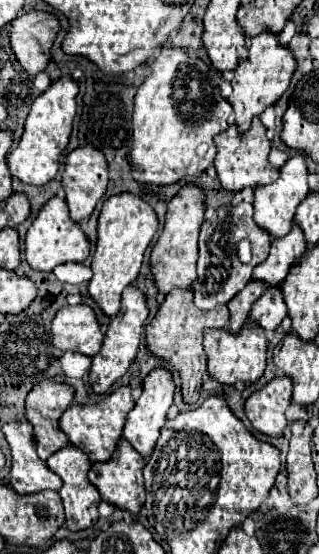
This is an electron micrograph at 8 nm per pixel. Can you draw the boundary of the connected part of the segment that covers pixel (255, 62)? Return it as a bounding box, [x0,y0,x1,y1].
[228,32,296,134]

